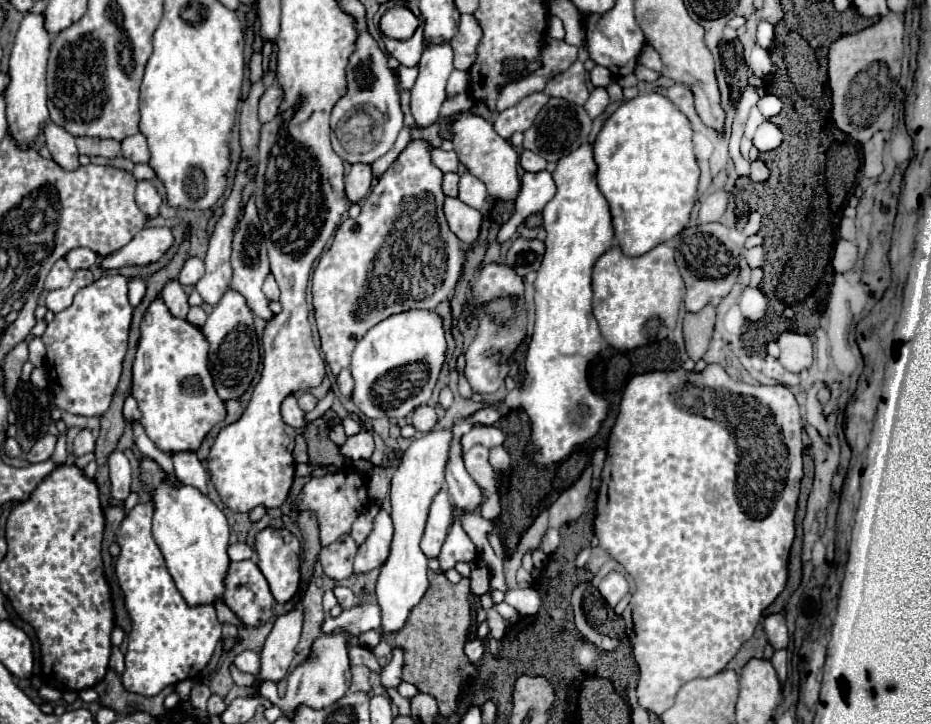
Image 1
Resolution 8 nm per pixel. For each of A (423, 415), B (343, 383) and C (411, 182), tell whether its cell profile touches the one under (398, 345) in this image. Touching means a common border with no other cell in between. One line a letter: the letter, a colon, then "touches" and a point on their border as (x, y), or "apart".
A: touches (417, 407)
B: touches (352, 382)
C: touches (379, 322)

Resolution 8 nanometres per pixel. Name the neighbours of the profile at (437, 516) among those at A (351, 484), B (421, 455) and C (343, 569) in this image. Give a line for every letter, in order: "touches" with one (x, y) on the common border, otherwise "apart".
A: apart
B: touches (426, 523)
C: apart

